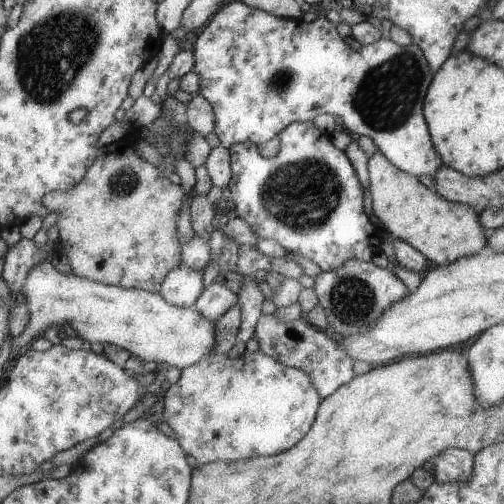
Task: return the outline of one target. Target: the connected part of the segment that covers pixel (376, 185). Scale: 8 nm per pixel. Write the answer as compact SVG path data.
M379 150L371 154L369 170L375 216L391 236L420 250L431 266L447 266L461 257L479 254L487 248L490 232L483 228L476 207L447 200L437 191L429 190L419 177L397 168Z

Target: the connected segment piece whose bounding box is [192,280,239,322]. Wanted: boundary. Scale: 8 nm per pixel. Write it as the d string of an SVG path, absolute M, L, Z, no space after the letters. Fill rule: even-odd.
M213 280L192 307L193 310L201 312L207 320L217 322L217 320L225 316L233 306L237 306L237 303L239 303L238 294L235 294L235 292L228 286L225 286L225 284Z

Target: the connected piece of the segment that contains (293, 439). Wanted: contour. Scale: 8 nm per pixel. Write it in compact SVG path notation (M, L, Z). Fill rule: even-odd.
M259 349L235 358L212 354L182 369L181 380L165 392L162 410L163 420L171 426L183 450L199 464L207 464L244 461L293 448L311 430L322 400L307 372L287 366Z

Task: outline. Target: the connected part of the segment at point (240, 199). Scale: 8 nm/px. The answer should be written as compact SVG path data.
M295 121L279 137L280 150L272 158L261 156L257 144L253 142L231 146L233 166L228 188L238 216L251 226L257 239L272 238L287 253L312 260L322 271L341 268L353 258L371 262L375 254L382 250L381 230L365 212L364 186L349 156L333 144L329 132L321 132L312 121Z

